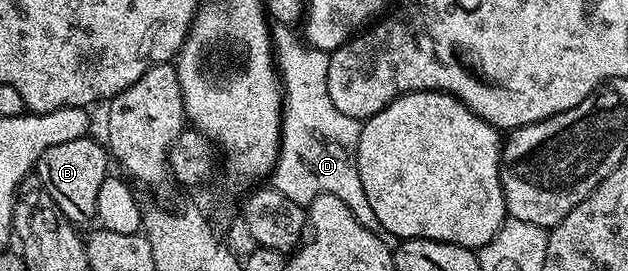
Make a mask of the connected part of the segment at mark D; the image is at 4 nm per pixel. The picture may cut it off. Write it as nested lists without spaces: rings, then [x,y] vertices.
[[[286,25],[282,30],[278,30],[278,42],[282,42],[282,61],[277,65],[280,81],[282,84],[282,137],[283,141],[278,143],[278,159],[274,162],[272,171],[272,189],[280,192],[284,196],[288,196],[288,200],[292,200],[296,204],[309,207],[310,201],[316,196],[327,194],[328,196],[337,196],[339,200],[344,200],[344,204],[348,204],[348,208],[352,208],[352,216],[356,216],[356,220],[360,220],[360,224],[364,224],[364,228],[368,228],[368,232],[378,234],[380,241],[391,248],[398,245],[400,239],[392,232],[382,229],[380,220],[376,220],[376,212],[372,212],[372,204],[368,204],[368,196],[364,196],[364,184],[360,184],[360,172],[358,171],[358,145],[360,144],[360,132],[362,131],[362,122],[352,116],[344,116],[344,112],[340,112],[340,108],[336,108],[336,104],[332,104],[332,96],[328,96],[328,64],[330,63],[330,54],[325,50],[317,50],[314,46],[300,40],[293,34],[293,29]]]

